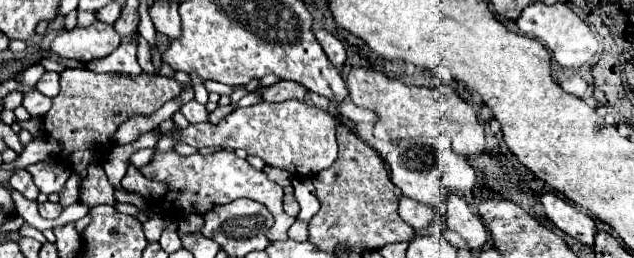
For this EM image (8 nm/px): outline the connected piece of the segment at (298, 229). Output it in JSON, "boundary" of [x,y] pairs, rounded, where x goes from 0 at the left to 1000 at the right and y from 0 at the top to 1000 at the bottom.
{"boundary":[[[465,857],[462,880],[456,888],[456,919],[465,926],[465,934],[481,934],[484,926],[484,864]]]}

